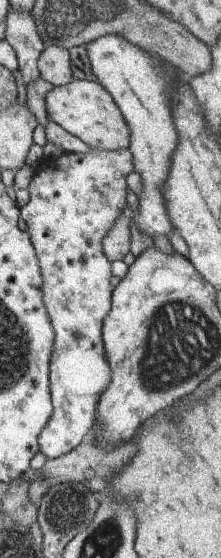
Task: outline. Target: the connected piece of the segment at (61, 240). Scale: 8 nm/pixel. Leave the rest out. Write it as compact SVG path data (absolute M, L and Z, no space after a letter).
M90 148L85 153L63 152L56 159L44 159L41 171L33 174L28 185L29 200L19 208L20 217L27 225L32 247L41 271L43 302L54 330L53 350L49 361L49 388L53 412L39 435L40 452L48 458L57 458L76 447L82 437L94 427L97 405L103 391L109 386L111 367L102 339L104 318L111 310L111 261L104 255L102 240L128 207L126 203L126 176L132 173L131 149L105 150Z

